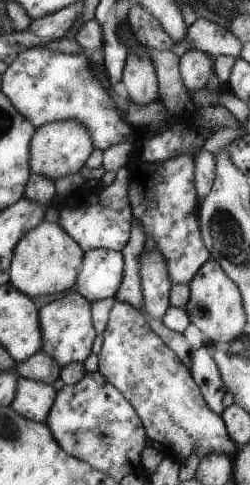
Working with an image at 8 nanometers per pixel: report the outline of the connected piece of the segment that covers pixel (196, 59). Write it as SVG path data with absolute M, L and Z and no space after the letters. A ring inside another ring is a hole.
M192 48L187 49L178 58L178 69L180 81L184 89L190 95L197 89L205 87L205 83L210 75L210 67L214 65L214 60L208 57L208 53Z

